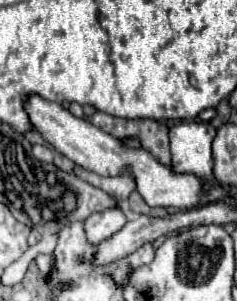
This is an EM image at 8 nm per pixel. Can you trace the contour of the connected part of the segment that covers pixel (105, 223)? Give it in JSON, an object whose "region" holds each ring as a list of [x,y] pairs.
{"region":[[[104,209],[100,213],[92,213],[84,221],[84,233],[88,243],[98,245],[100,241],[108,239],[116,231],[120,231],[126,223],[126,215],[122,209]]]}

